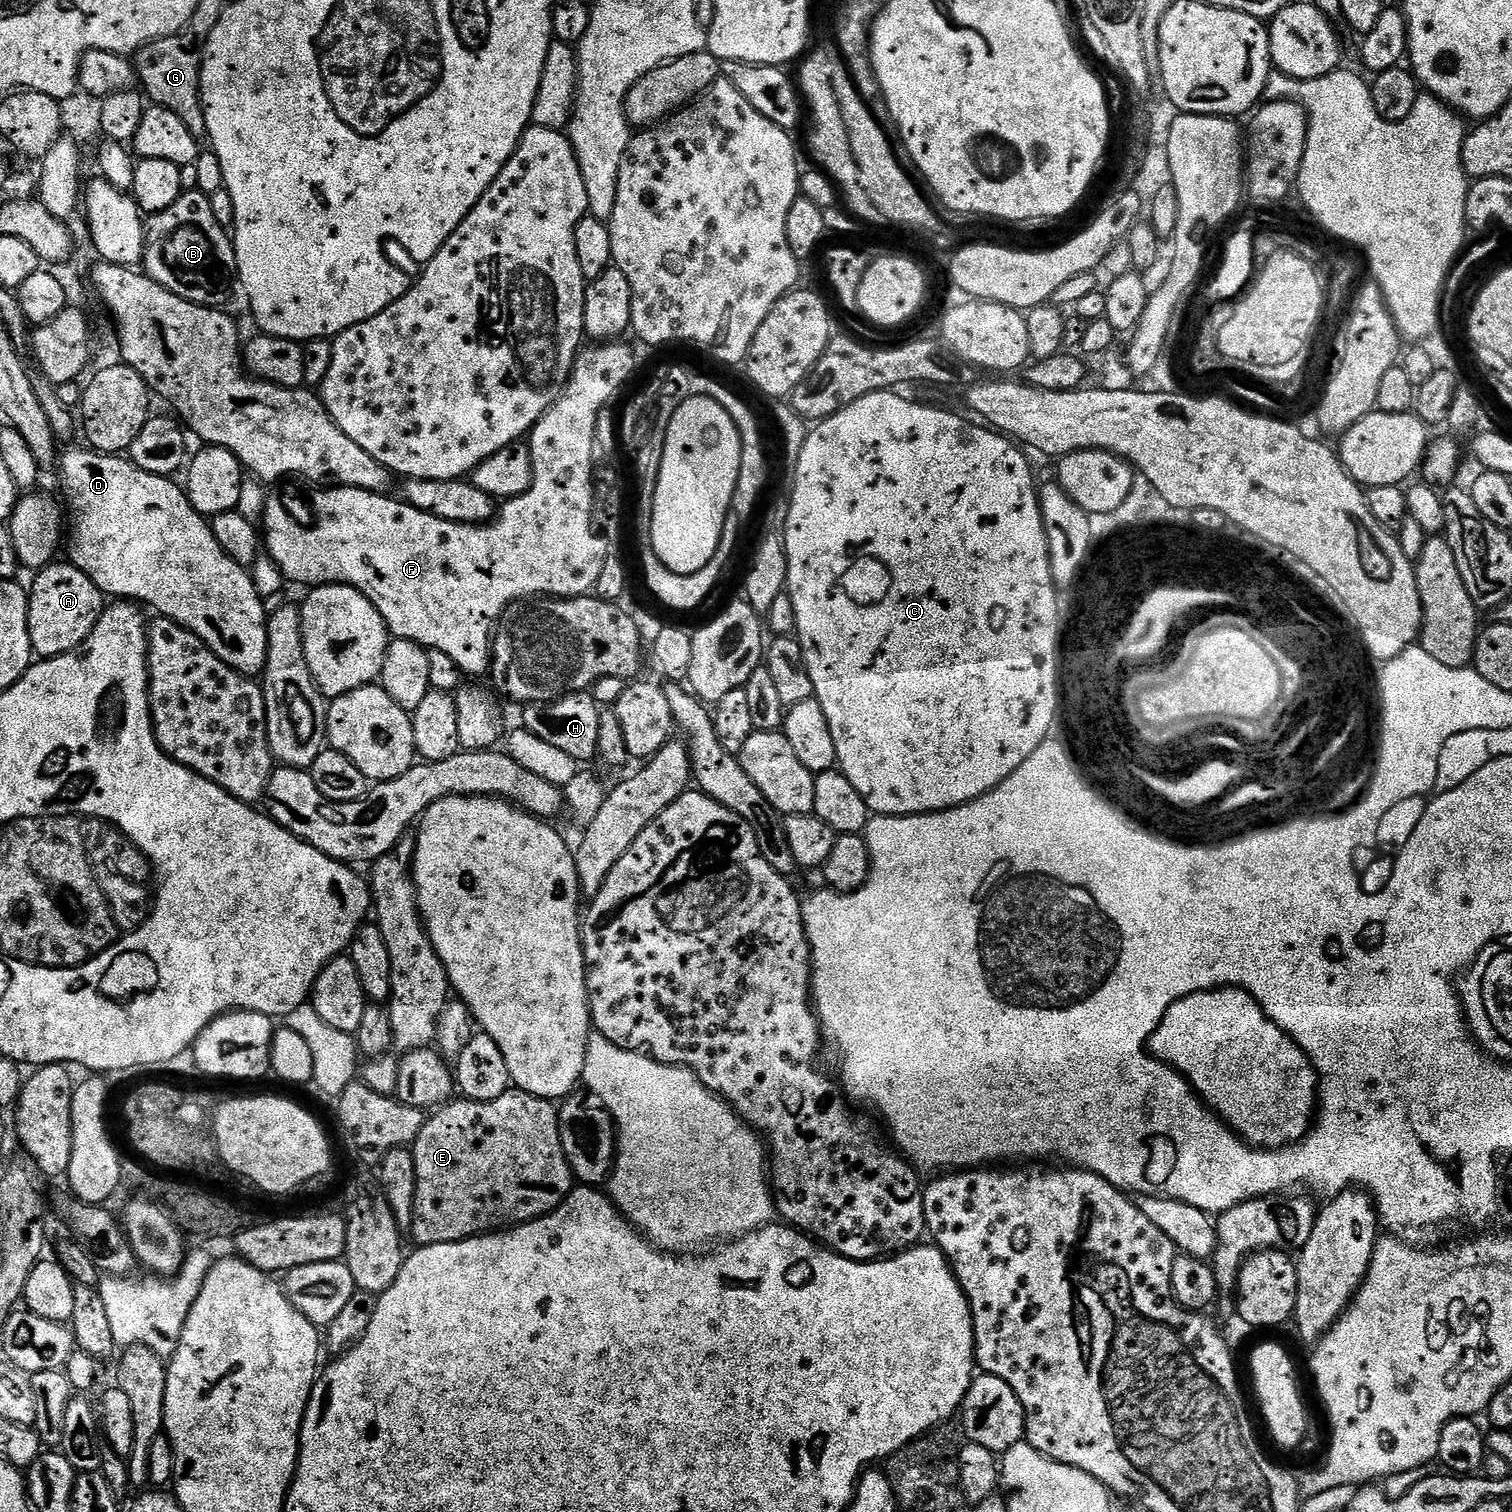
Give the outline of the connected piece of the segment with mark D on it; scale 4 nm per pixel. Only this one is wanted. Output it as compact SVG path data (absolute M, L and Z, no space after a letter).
M87 446L72 448L65 456L63 453L58 460L59 472L66 516L72 519L72 541L66 544L70 563L90 577L105 597L149 604L156 614L202 638L226 666L241 676L259 677L268 649L265 597L258 594L251 571L234 562L234 558L218 546L211 523L194 510L187 491L181 485L179 488L175 479L142 470L127 455L97 452Z

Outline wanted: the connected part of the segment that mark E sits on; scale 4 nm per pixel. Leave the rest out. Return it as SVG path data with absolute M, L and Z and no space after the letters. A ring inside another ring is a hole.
M509 1090L502 1094L502 1098L494 1098L490 1102L478 1102L467 1098L456 1098L451 1102L435 1109L425 1119L418 1138L410 1145L414 1158L414 1174L416 1175L416 1193L414 1194L414 1214L410 1235L417 1241L417 1245L425 1244L453 1244L459 1240L469 1240L472 1236L483 1236L489 1232L503 1230L509 1226L527 1224L536 1220L547 1212L552 1212L564 1199L571 1194L574 1187L574 1177L567 1156L563 1152L562 1138L559 1134L559 1111L551 1100L543 1100L531 1096L528 1092Z

